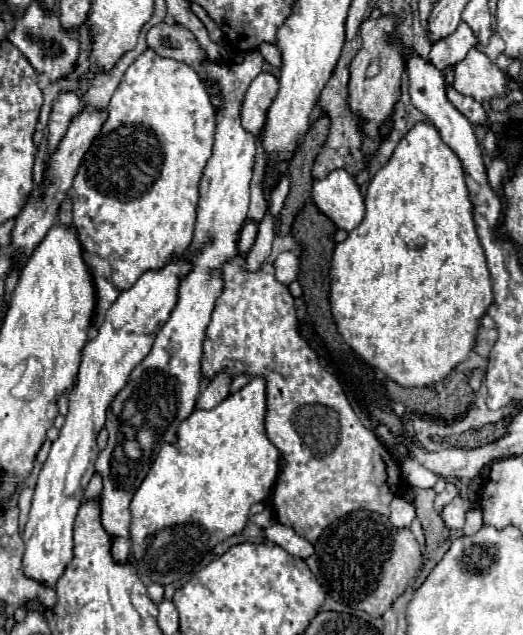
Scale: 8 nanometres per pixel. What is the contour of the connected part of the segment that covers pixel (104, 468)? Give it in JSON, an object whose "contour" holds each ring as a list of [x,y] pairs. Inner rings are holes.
{"contour":[[[162,22],[148,30],[148,46],[160,56],[170,56],[192,66],[200,76],[214,76],[222,88],[224,108],[216,114],[216,136],[212,158],[200,184],[200,202],[196,230],[188,248],[192,270],[180,276],[178,302],[168,322],[156,334],[152,352],[138,364],[126,388],[118,392],[106,414],[106,430],[110,432],[108,446],[96,458],[96,474],[102,478],[100,520],[112,538],[112,558],[118,564],[134,564],[130,552],[130,500],[140,488],[150,464],[156,460],[164,444],[174,444],[178,426],[194,412],[200,392],[200,358],[204,332],[218,296],[224,290],[220,268],[237,253],[238,236],[248,214],[248,184],[254,166],[254,136],[240,124],[240,106],[250,82],[262,72],[264,58],[260,52],[248,52],[242,64],[210,62],[198,46],[194,34],[176,22]]]}

